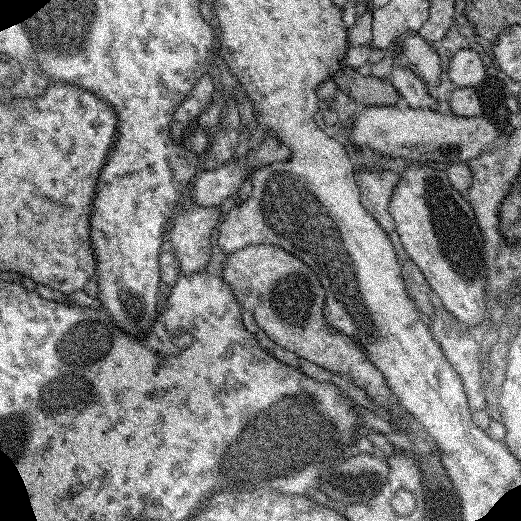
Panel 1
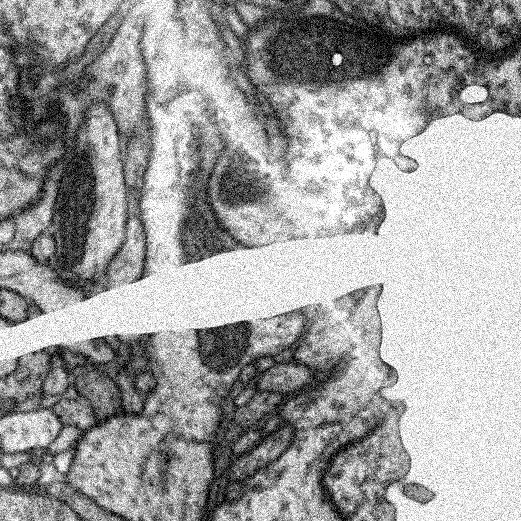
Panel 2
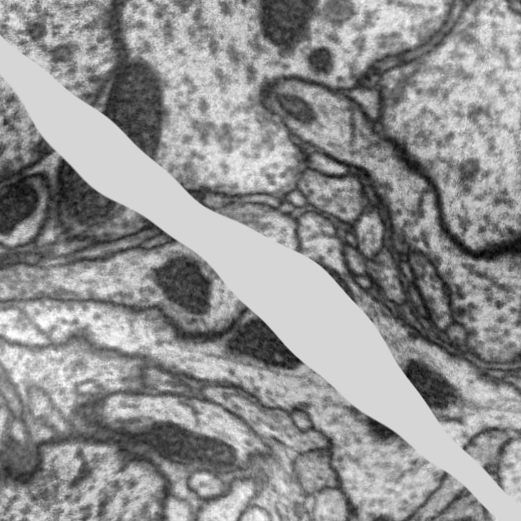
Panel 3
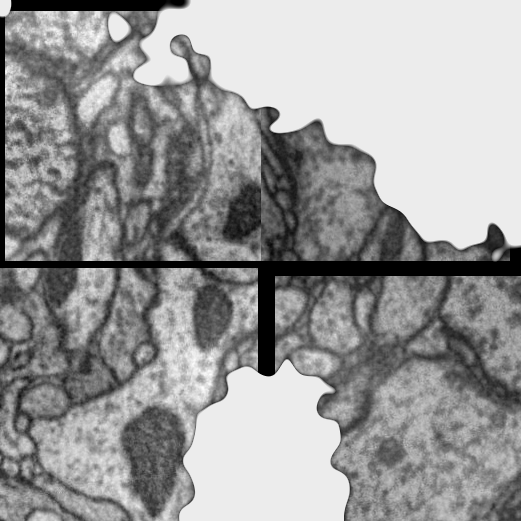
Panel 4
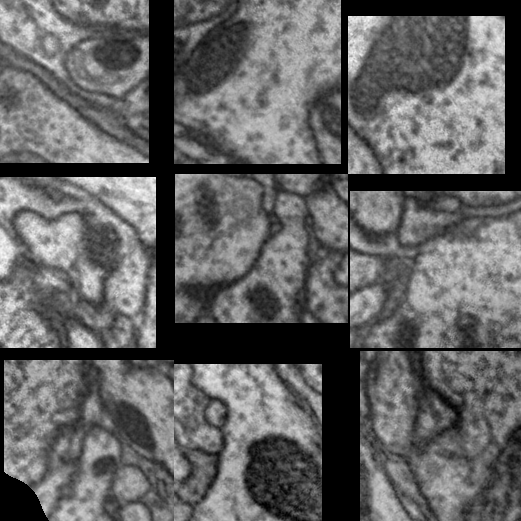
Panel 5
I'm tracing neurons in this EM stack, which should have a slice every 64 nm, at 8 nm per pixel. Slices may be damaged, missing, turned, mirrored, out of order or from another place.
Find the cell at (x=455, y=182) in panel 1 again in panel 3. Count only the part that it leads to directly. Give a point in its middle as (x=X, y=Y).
(x=205, y=482)

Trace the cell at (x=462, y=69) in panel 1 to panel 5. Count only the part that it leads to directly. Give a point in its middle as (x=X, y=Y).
(x=134, y=515)

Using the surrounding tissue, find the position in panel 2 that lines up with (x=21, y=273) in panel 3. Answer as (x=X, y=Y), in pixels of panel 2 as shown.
(x=206, y=0)

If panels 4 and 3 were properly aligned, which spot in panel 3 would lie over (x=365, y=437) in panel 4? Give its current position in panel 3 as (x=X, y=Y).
(x=446, y=196)

